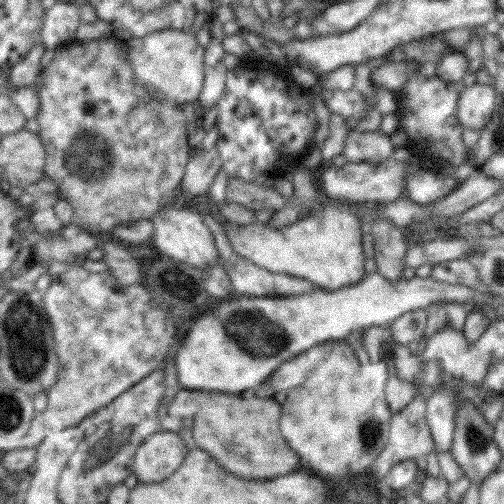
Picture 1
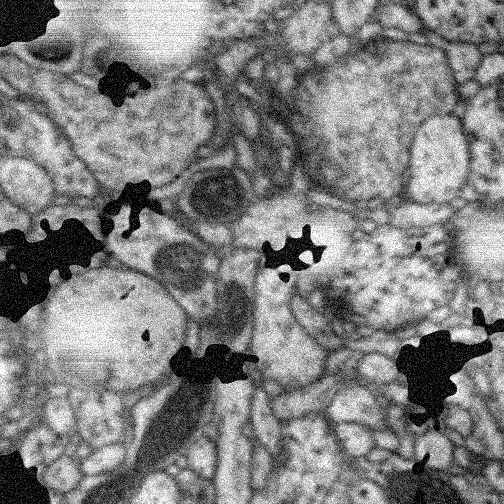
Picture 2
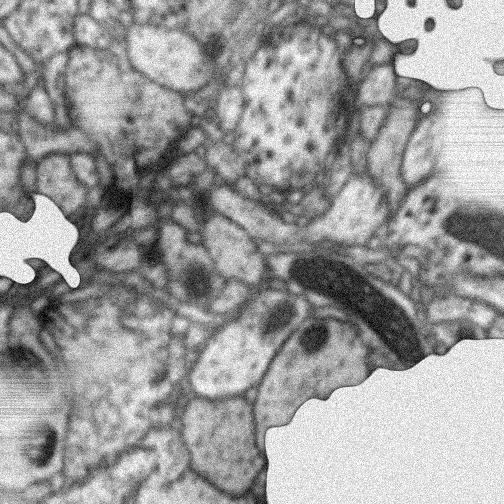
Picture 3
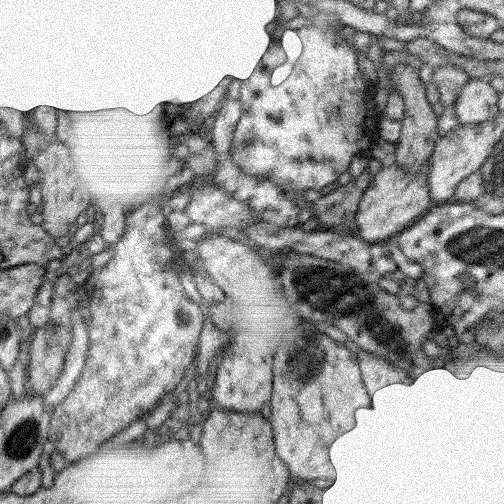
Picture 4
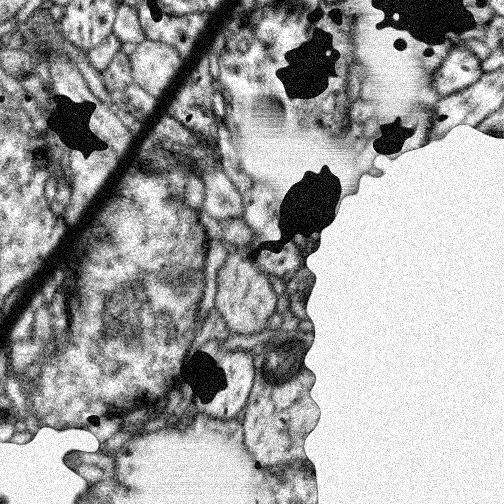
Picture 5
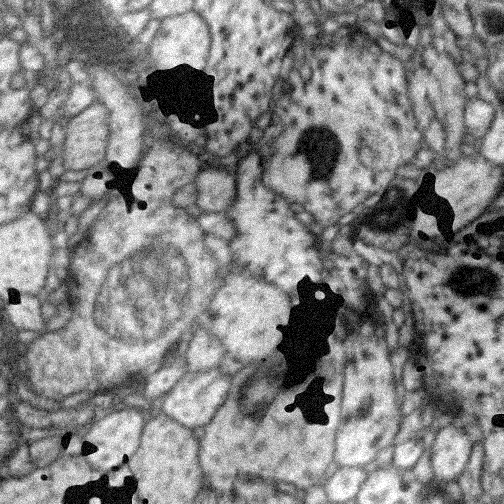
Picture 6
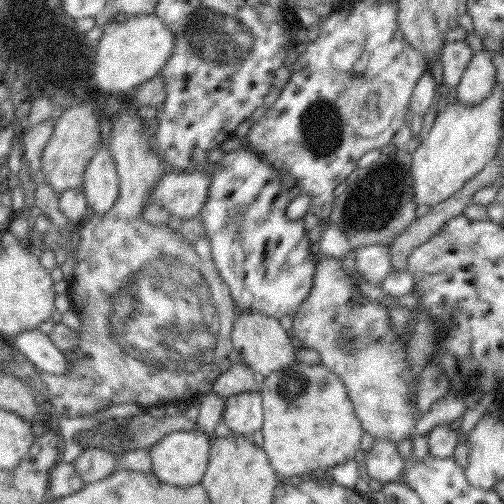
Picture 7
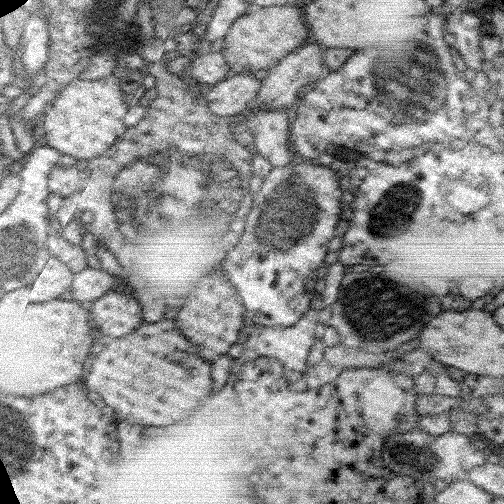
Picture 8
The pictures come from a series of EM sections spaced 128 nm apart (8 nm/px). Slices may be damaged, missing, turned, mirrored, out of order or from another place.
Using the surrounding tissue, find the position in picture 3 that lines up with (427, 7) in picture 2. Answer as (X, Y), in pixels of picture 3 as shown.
(24, 54)

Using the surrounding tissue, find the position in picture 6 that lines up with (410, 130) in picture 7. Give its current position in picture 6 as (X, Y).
(432, 160)

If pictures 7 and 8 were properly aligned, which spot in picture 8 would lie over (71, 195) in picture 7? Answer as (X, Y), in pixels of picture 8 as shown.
(216, 64)

